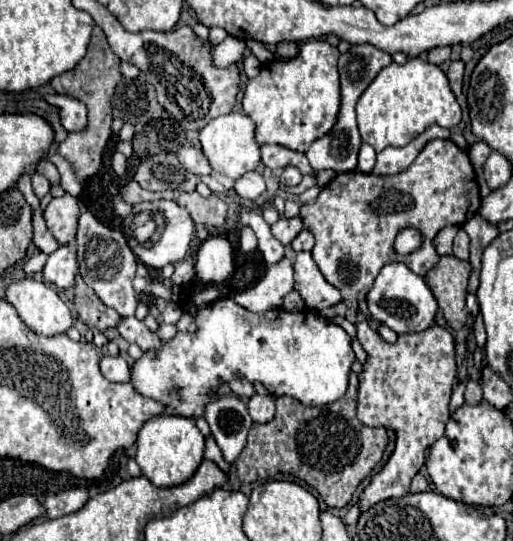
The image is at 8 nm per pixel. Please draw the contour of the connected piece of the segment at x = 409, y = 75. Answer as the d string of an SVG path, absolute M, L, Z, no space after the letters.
M411 58L403 66L385 66L357 102L357 124L361 138L377 152L389 146L397 148L409 144L431 124L453 128L459 124L459 120L461 106L451 92L445 72L423 58Z

